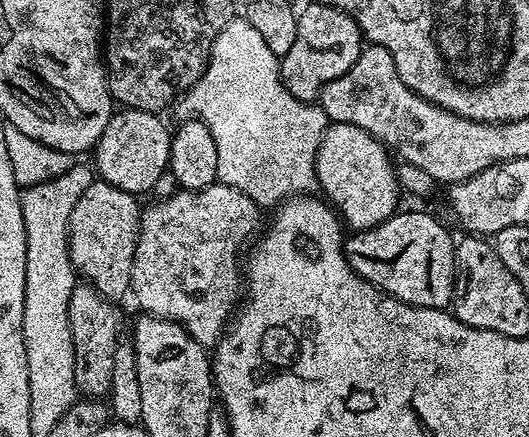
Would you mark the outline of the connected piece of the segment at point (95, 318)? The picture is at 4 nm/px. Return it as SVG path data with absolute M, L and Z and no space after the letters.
M79 282L68 297L68 325L72 329L74 350L74 386L77 394L92 399L109 396L112 385L112 368L116 362L118 335L118 311L111 300L105 299L89 283Z

